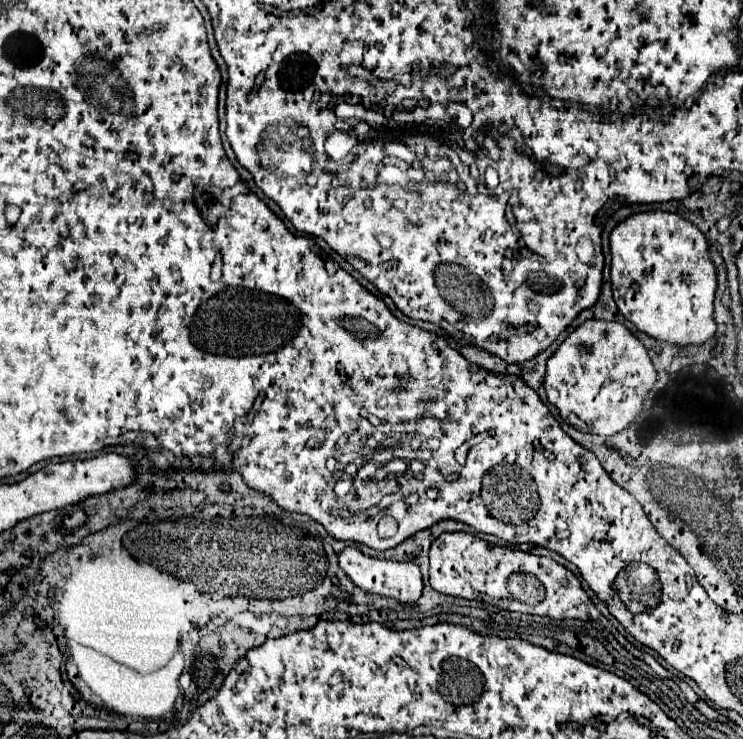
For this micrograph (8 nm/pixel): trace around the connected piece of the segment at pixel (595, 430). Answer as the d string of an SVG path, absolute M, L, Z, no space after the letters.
M585 321L581 327L577 327L553 353L553 357L546 363L544 387L547 399L557 405L559 415L575 425L577 429L593 435L613 436L635 419L635 415L641 411L641 403L651 391L651 387L657 381L657 373L645 353L645 347L639 343L631 331L627 331L621 323L607 323L607 321Z

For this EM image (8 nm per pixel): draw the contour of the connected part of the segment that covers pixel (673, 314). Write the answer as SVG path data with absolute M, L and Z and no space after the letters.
M637 213L611 231L611 283L615 303L621 303L621 315L653 339L671 345L701 345L717 331L713 319L717 269L709 257L707 239L699 227L675 213Z

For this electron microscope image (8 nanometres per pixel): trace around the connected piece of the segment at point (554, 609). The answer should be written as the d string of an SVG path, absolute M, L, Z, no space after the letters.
M441 533L431 545L429 559L429 583L439 593L463 599L479 599L481 595L489 595L495 599L507 599L509 607L519 613L557 619L593 617L593 621L601 621L601 611L589 599L579 579L553 559L537 557L511 547L489 545L471 533Z

